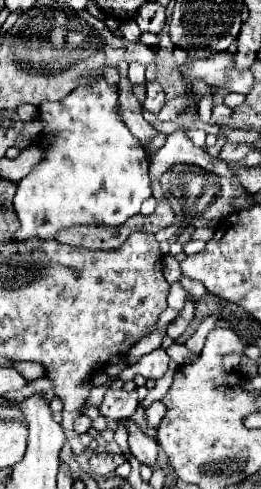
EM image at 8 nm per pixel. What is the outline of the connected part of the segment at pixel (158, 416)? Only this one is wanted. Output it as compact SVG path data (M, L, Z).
M153 401L153 403L145 409L145 417L147 417L149 427L157 427L159 421L165 417L165 411L167 411L167 407L165 407L163 401Z

